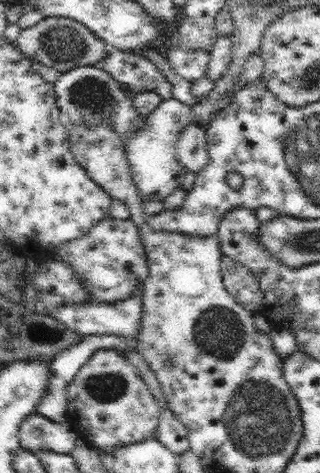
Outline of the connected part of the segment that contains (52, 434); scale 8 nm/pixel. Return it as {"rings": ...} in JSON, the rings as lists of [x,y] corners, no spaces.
{"rings":[[[37,413],[31,414],[19,429],[21,447],[31,452],[43,449],[70,454],[77,439],[77,431],[68,421],[54,423]]]}

